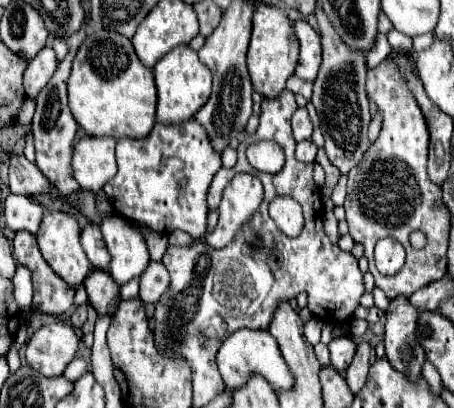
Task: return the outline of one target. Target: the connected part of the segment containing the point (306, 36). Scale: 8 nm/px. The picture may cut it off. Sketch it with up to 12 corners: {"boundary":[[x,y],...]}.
{"boundary":[[292,21],[300,43],[294,75],[314,81],[320,61],[320,35],[308,21]]}

